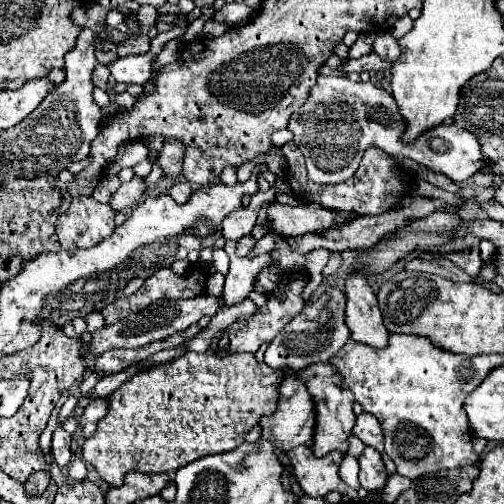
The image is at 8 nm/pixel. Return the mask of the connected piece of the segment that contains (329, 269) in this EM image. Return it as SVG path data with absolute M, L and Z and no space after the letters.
M330 253L330 259L328 259L326 267L322 269L322 275L324 275L324 277L330 277L330 275L334 275L334 273L338 271L340 263L342 263L342 257L340 257L340 253Z

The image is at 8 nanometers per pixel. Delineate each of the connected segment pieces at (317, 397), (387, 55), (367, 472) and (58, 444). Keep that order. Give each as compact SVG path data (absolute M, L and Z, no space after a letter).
M316 363L310 365L308 369L300 371L298 377L306 383L310 395L316 401L316 411L318 411L318 425L314 433L314 457L326 457L332 451L346 453L348 451L348 437L352 435L352 427L356 423L356 415L352 413L354 405L354 395L338 389L338 377L334 377L334 367L328 363Z
M382 33L382 35L378 35L372 47L374 47L374 53L378 53L378 55L384 57L384 59L392 59L392 61L398 59L398 53L400 53L400 49L398 49L398 41L396 41L390 33Z
M366 447L366 451L358 461L360 461L360 485L370 493L384 489L388 481L388 473L380 453L376 449Z
M56 429L52 437L52 457L54 463L60 467L60 471L66 471L66 467L72 461L72 451L70 451L70 433L64 429Z

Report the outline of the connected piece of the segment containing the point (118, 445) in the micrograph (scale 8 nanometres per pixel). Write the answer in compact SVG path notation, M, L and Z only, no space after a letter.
M212 351L208 353L186 353L170 363L164 363L164 365L156 365L144 373L138 373L134 375L126 385L122 385L120 389L116 389L112 395L110 395L110 413L98 423L98 431L94 435L90 435L84 445L82 445L82 457L84 457L84 463L86 465L92 465L100 479L106 481L110 487L120 487L124 483L124 475L130 473L130 471L140 471L140 473L168 473L172 475L176 469L200 459L200 457L206 457L206 455L214 455L214 453L226 453L226 451L232 451L236 449L238 445L244 443L248 431L258 423L258 417L260 415L270 415L274 413L274 407L276 407L276 397L278 397L278 383L282 383L284 379L284 373L282 369L272 369L268 367L266 363L258 363L256 357L252 353L232 353L232 355L226 355L226 357L218 357L214 355Z

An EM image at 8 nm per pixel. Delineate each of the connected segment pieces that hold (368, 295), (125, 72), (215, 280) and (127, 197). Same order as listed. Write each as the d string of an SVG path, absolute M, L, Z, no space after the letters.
M348 277L346 297L346 327L350 329L350 339L384 349L388 345L388 331L382 325L382 313L366 277Z
M182 25L173 28L168 33L158 33L156 41L152 41L150 51L144 55L128 55L128 57L122 57L110 63L108 69L112 73L112 79L118 83L126 83L126 85L146 85L152 77L154 57L158 57L158 53L164 49L168 41L178 39L185 32L186 27Z
M216 272L208 281L206 281L206 291L212 295L212 297L222 297L222 288L224 286L225 276Z
M134 175L132 181L124 183L114 195L112 195L112 201L110 201L110 207L114 211L118 209L128 209L132 207L134 203L138 203L146 193L146 183L144 183L144 177L138 177Z

